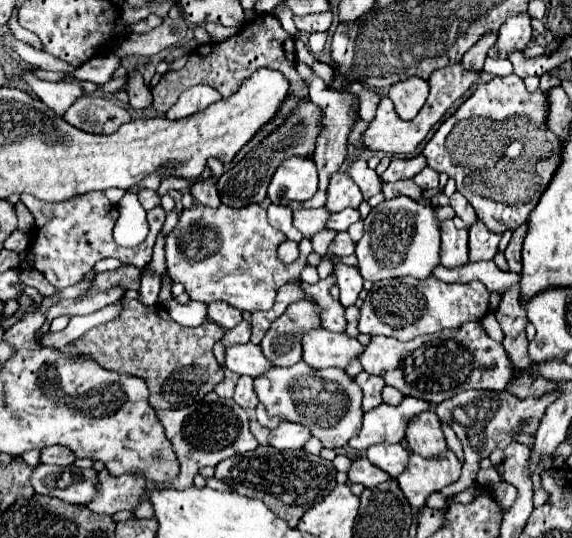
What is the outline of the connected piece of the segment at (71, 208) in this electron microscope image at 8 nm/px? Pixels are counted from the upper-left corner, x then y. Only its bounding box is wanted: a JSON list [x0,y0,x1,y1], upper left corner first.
[21,192,165,288]

